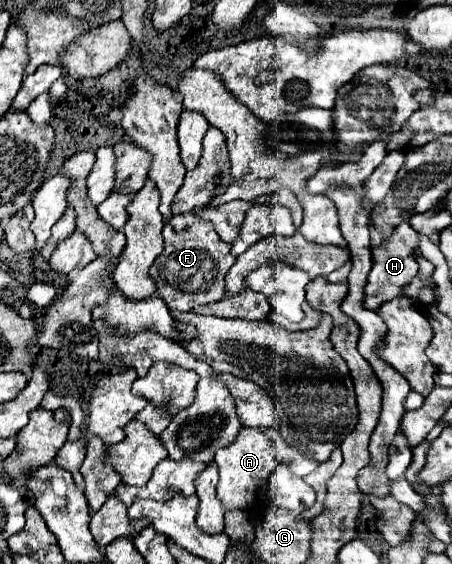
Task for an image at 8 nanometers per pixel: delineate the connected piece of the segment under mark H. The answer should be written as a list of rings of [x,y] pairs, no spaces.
[[[409,222],[399,224],[399,228],[391,234],[387,242],[381,246],[373,248],[373,268],[369,272],[369,280],[365,286],[367,298],[365,298],[365,308],[377,310],[381,304],[393,300],[393,298],[403,298],[403,288],[415,278],[419,266],[417,266],[417,252],[419,252],[419,234],[409,226]]]

